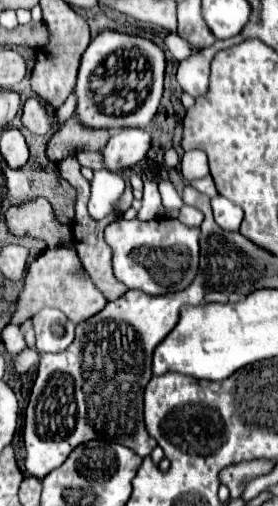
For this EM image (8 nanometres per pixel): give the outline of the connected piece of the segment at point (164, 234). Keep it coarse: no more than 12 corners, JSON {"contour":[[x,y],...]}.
{"contour":[[118,218],[114,276],[150,296],[190,286],[200,228]]}

